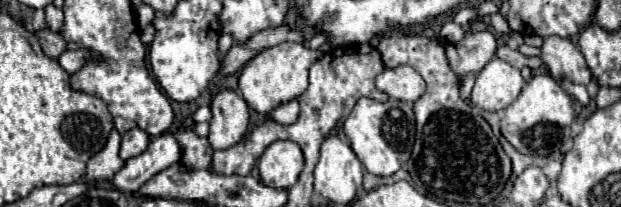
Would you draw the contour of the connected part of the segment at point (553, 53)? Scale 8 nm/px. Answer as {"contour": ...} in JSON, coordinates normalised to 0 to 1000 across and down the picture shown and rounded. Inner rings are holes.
{"contour":[[[882,174],[873,222],[873,300],[892,386],[915,377],[924,406],[944,415],[953,377],[934,232],[911,184]]]}

